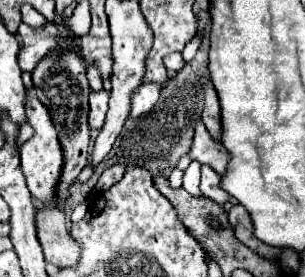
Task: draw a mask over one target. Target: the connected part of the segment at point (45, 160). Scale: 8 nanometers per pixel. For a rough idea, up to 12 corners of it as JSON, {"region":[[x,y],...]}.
{"region":[[31,96],[35,134],[19,150],[31,198],[55,202],[63,148],[51,114]]}

